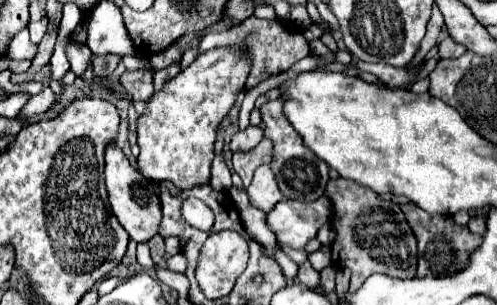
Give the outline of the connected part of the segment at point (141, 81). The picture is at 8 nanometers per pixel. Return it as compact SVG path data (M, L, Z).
M141 68L141 70L121 74L119 82L133 100L147 102L149 96L153 94L153 74L155 70Z

